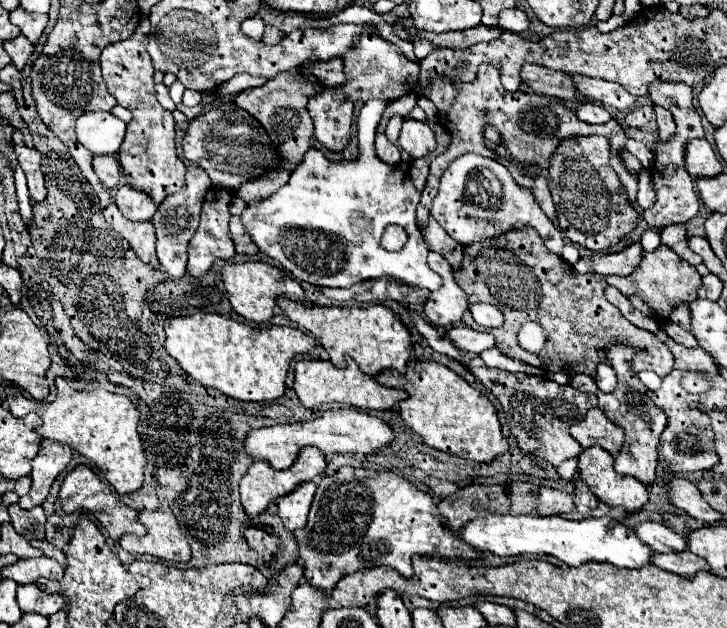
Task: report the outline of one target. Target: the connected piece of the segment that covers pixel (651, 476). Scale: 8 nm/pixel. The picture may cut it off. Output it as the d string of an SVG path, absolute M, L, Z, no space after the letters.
M611 344L611 348L603 350L605 360L609 362L609 366L615 370L617 374L617 388L611 393L601 392L596 386L595 380L586 374L574 374L570 378L570 385L580 392L590 392L599 398L599 408L603 410L603 414L611 420L617 422L617 426L623 428L625 432L625 442L621 452L615 456L615 472L617 474L625 474L625 476L633 476L643 484L653 484L655 482L655 472L657 472L657 444L659 444L659 436L665 430L665 412L661 412L661 408L657 408L653 404L653 400L647 396L647 388L645 384L641 384L639 376L633 372L633 356L637 352L633 352L633 348L629 348L627 344Z

